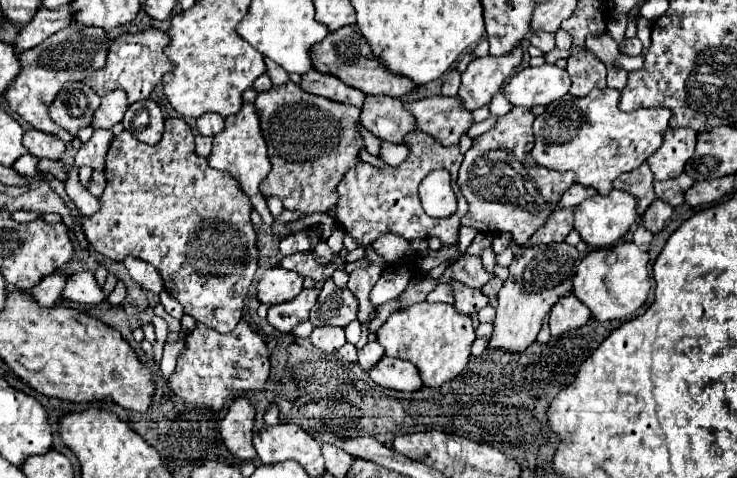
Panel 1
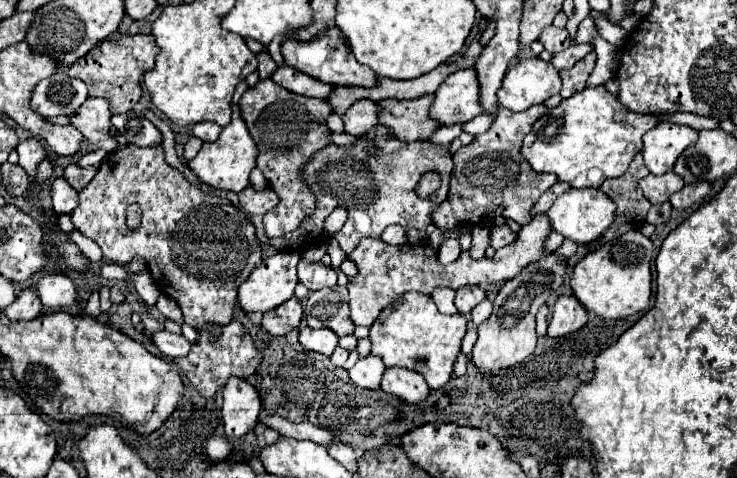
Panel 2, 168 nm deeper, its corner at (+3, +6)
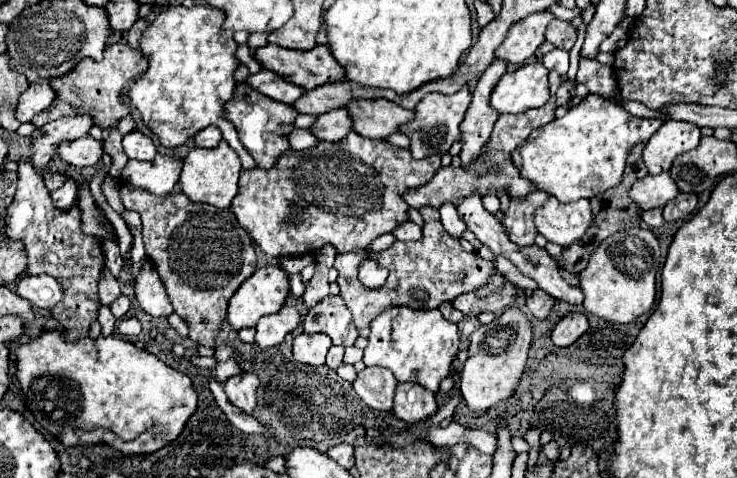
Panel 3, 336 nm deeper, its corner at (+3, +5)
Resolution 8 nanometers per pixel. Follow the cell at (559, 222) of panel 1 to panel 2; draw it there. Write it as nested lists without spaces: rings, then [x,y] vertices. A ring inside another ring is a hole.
[[[540,212],[536,214],[536,218],[526,224],[520,232],[518,238],[496,250],[494,258],[480,258],[474,260],[470,256],[470,252],[462,252],[460,258],[448,266],[438,264],[438,250],[422,244],[402,244],[402,246],[390,246],[382,240],[360,240],[360,244],[356,246],[356,250],[352,254],[348,254],[350,260],[356,262],[358,266],[358,274],[348,280],[346,288],[350,292],[350,318],[356,326],[370,326],[378,314],[394,304],[400,296],[404,296],[406,292],[422,292],[422,294],[430,294],[436,286],[450,286],[450,288],[460,288],[464,284],[494,284],[494,282],[506,282],[512,276],[516,276],[520,272],[520,268],[524,268],[524,264],[530,264],[532,260],[540,260],[546,254],[546,238],[550,236],[552,226],[548,220],[548,214]]]

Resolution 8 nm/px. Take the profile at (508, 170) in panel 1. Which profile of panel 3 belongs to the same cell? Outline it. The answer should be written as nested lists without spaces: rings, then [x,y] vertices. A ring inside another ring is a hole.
[[[550,71],[549,75],[550,99],[546,105],[538,107],[538,109],[528,109],[528,113],[518,113],[518,115],[500,115],[498,121],[494,123],[494,131],[492,137],[488,141],[488,145],[484,147],[484,153],[480,155],[478,161],[474,161],[468,169],[464,167],[442,167],[432,181],[428,181],[426,185],[418,187],[418,189],[410,189],[406,193],[402,193],[404,201],[410,207],[424,207],[424,205],[432,205],[432,207],[440,207],[446,201],[456,201],[460,197],[466,197],[468,193],[480,193],[480,195],[488,195],[488,193],[498,193],[502,187],[510,189],[510,197],[526,197],[528,193],[532,193],[532,183],[524,181],[518,173],[516,167],[510,161],[510,153],[518,147],[518,143],[526,141],[528,135],[538,127],[538,125],[546,125],[554,119],[554,111],[556,111],[556,92],[562,84],[560,74],[557,71]]]

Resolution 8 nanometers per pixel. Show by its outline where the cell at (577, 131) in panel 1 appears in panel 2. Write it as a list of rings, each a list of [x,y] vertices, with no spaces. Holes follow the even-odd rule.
[[[594,86],[594,88],[586,88],[584,92],[562,100],[558,106],[550,108],[542,118],[538,118],[534,122],[532,132],[524,138],[522,156],[530,162],[530,166],[536,172],[554,172],[560,182],[570,182],[572,188],[598,188],[604,180],[622,176],[626,172],[632,158],[642,150],[644,132],[654,128],[656,124],[658,120],[652,114],[628,112],[618,102],[618,98],[610,94],[604,86]]]

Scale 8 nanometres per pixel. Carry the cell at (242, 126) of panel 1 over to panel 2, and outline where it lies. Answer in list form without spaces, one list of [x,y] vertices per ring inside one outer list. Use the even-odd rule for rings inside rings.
[[[240,82],[236,86],[236,92],[234,92],[234,100],[232,100],[232,122],[222,130],[222,134],[218,136],[218,140],[214,142],[204,142],[204,146],[200,148],[198,156],[194,160],[188,162],[188,166],[194,170],[194,174],[210,184],[212,188],[218,188],[218,190],[230,190],[230,192],[242,192],[244,188],[250,186],[250,172],[256,168],[256,156],[258,156],[258,148],[252,140],[252,136],[248,134],[248,128],[246,128],[246,122],[242,120],[242,114],[240,114],[240,108],[238,108],[238,100],[240,96],[248,90],[246,82]]]

